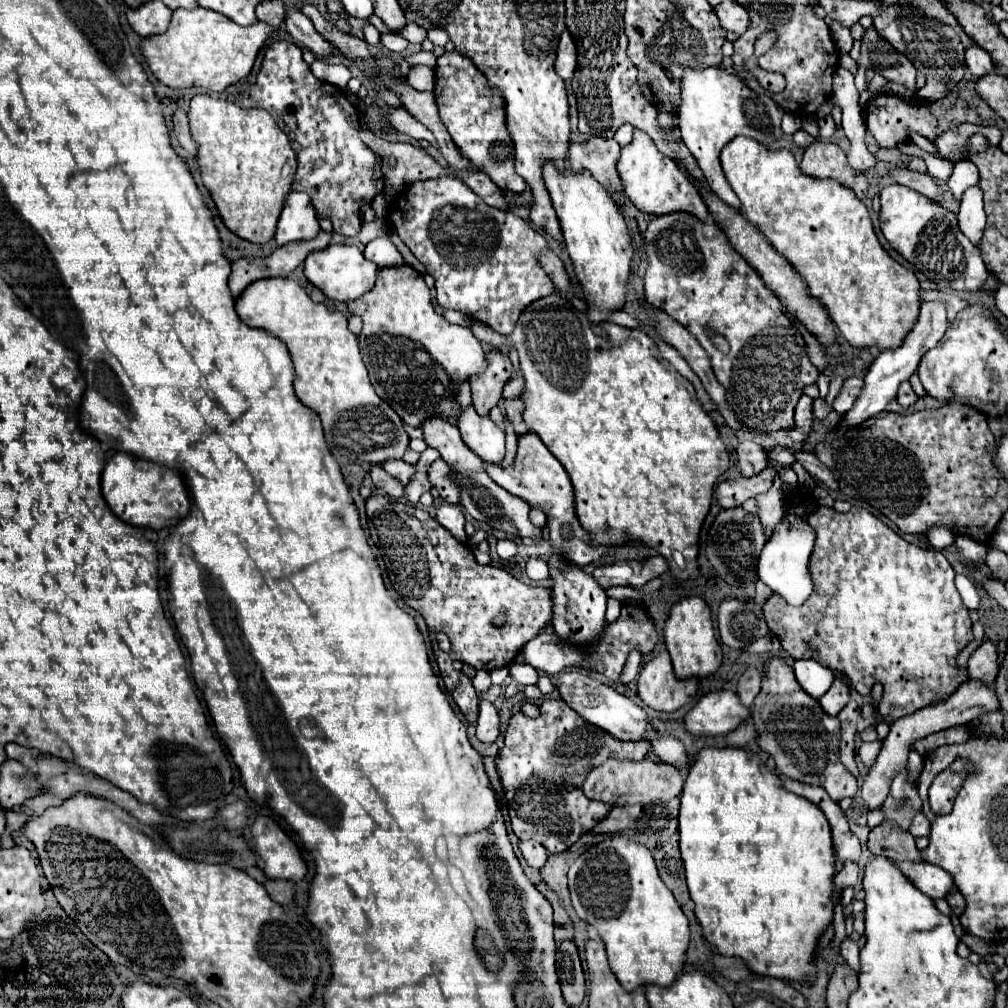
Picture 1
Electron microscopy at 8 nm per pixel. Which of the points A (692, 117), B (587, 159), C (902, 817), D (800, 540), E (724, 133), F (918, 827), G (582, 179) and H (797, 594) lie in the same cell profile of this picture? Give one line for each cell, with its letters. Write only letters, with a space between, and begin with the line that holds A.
A E
B
C
D H
F
G

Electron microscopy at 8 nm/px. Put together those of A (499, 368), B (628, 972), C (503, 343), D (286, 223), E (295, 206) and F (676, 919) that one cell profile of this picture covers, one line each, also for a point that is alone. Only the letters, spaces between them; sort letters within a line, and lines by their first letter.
A
B F
C
D E

